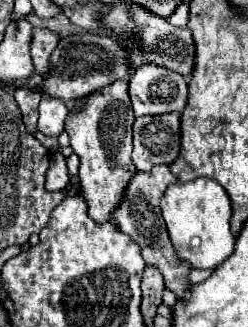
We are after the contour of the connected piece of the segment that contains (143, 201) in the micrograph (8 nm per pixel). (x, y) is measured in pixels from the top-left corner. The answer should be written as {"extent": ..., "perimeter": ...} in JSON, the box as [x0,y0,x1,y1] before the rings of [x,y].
{"extent":[113,164,191,300],"perimeter":[[[161,164],[161,166],[153,168],[151,172],[137,172],[133,176],[131,184],[127,186],[125,198],[119,204],[119,208],[113,212],[113,216],[115,216],[121,232],[131,236],[131,240],[139,244],[143,260],[161,272],[161,276],[165,278],[167,290],[171,290],[181,300],[183,294],[187,292],[187,288],[191,286],[191,282],[189,282],[191,268],[189,268],[189,264],[181,264],[181,260],[177,260],[177,254],[173,252],[173,244],[169,240],[165,222],[161,216],[159,200],[161,200],[165,188],[169,186],[169,182],[177,182],[177,176],[173,176],[173,172],[169,170],[167,164]]]}

